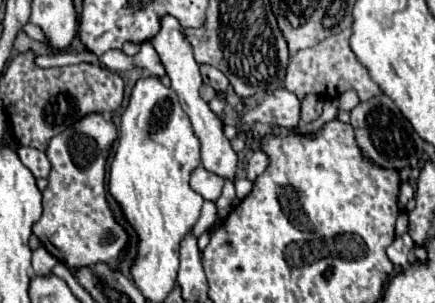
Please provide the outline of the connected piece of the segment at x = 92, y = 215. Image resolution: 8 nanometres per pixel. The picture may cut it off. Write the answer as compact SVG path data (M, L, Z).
M92 112L80 118L70 134L58 134L50 140L46 156L52 164L48 186L42 192L42 216L34 224L34 234L42 246L70 270L106 262L118 268L118 254L126 246L128 234L116 224L110 208L106 208L106 158L116 140L116 126L102 114Z

